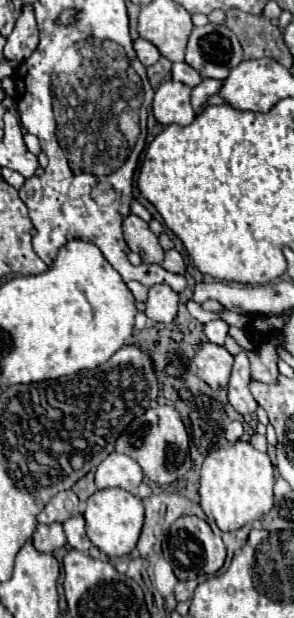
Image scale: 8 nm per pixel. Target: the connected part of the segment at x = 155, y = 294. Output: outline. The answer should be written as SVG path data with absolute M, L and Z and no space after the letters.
M156 284L150 288L150 308L146 300L146 316L154 322L168 324L176 318L178 312L178 294L166 286L166 284Z

